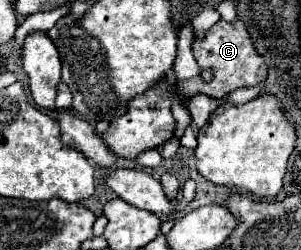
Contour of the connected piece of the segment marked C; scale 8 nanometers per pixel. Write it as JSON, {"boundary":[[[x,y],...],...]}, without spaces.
{"boundary":[[[235,19],[231,23],[227,21],[217,21],[203,39],[195,39],[191,43],[193,55],[197,59],[197,65],[201,69],[213,69],[215,71],[215,79],[211,83],[205,83],[201,77],[191,77],[183,83],[175,83],[173,91],[177,93],[177,97],[187,97],[191,99],[193,95],[197,95],[199,91],[205,91],[207,97],[213,99],[221,99],[227,93],[239,89],[239,87],[251,87],[257,85],[259,81],[263,81],[267,77],[267,63],[265,59],[255,51],[253,41],[249,37],[249,31],[245,27],[245,23],[241,19]]]}

